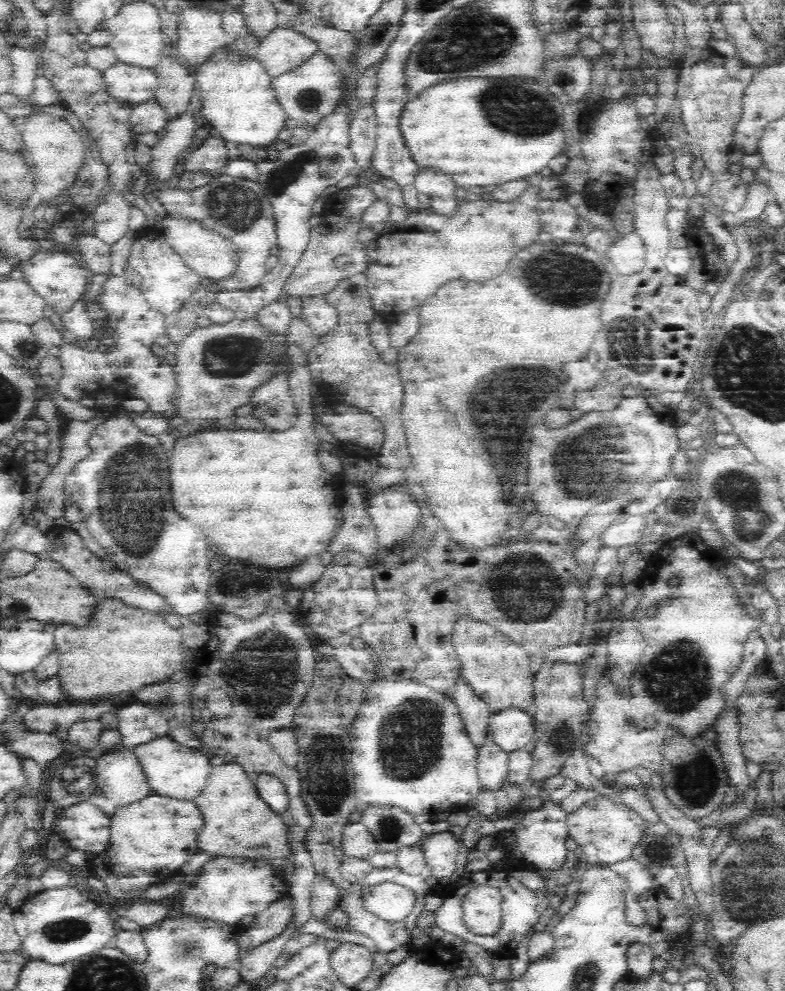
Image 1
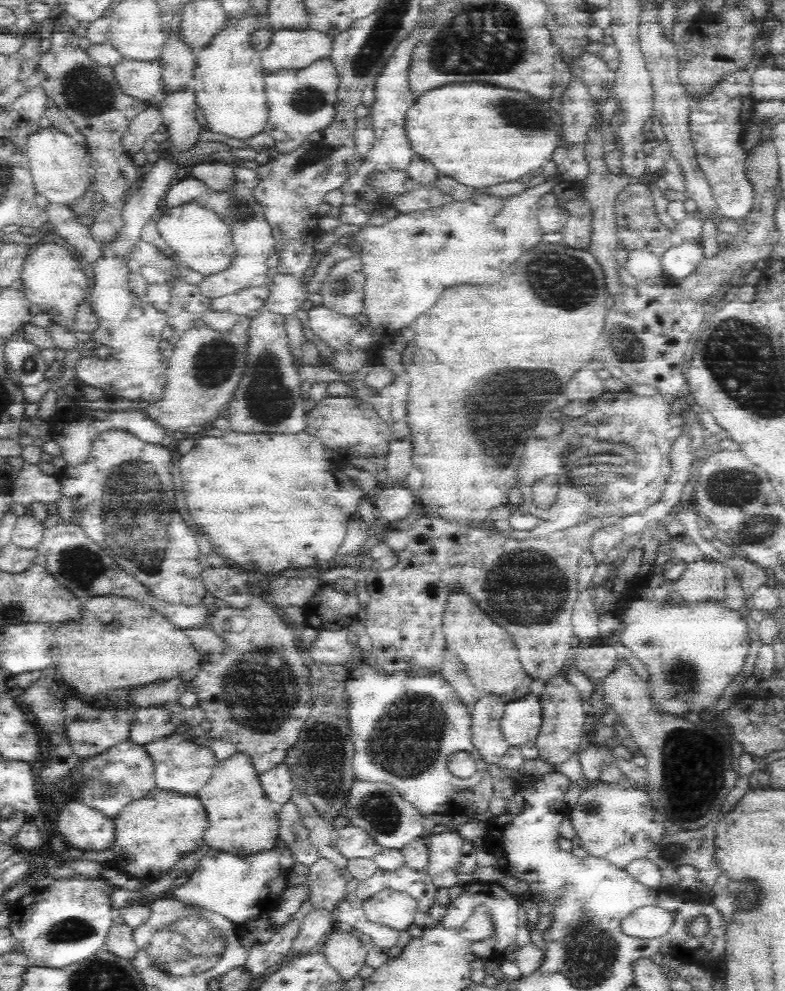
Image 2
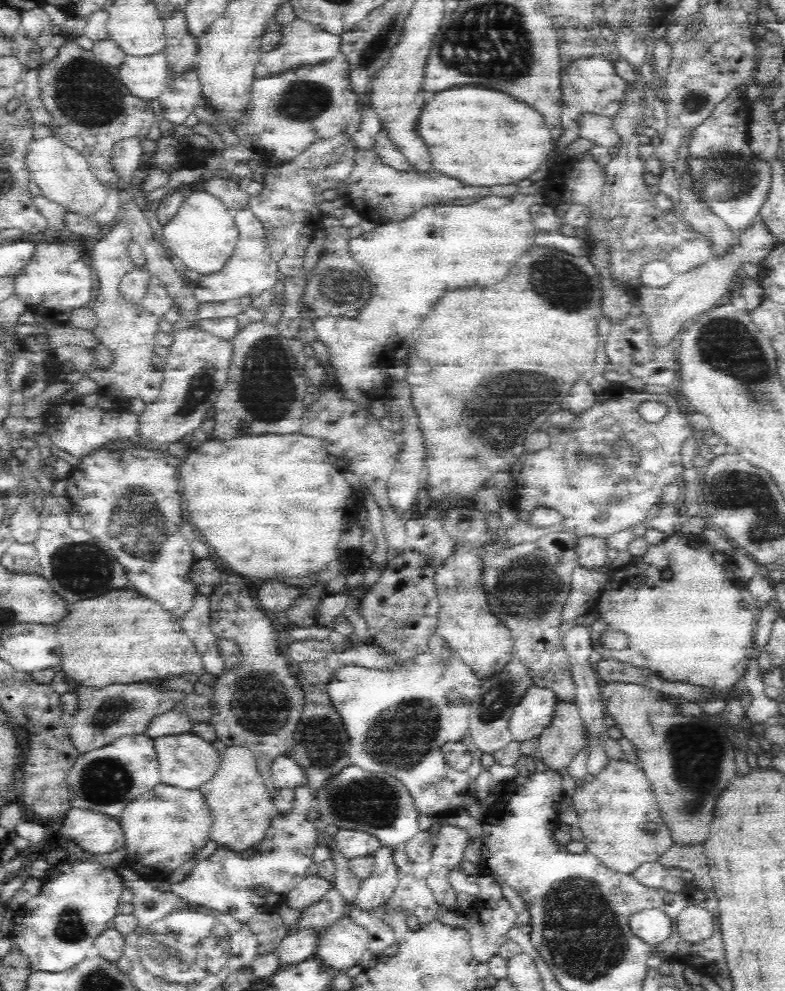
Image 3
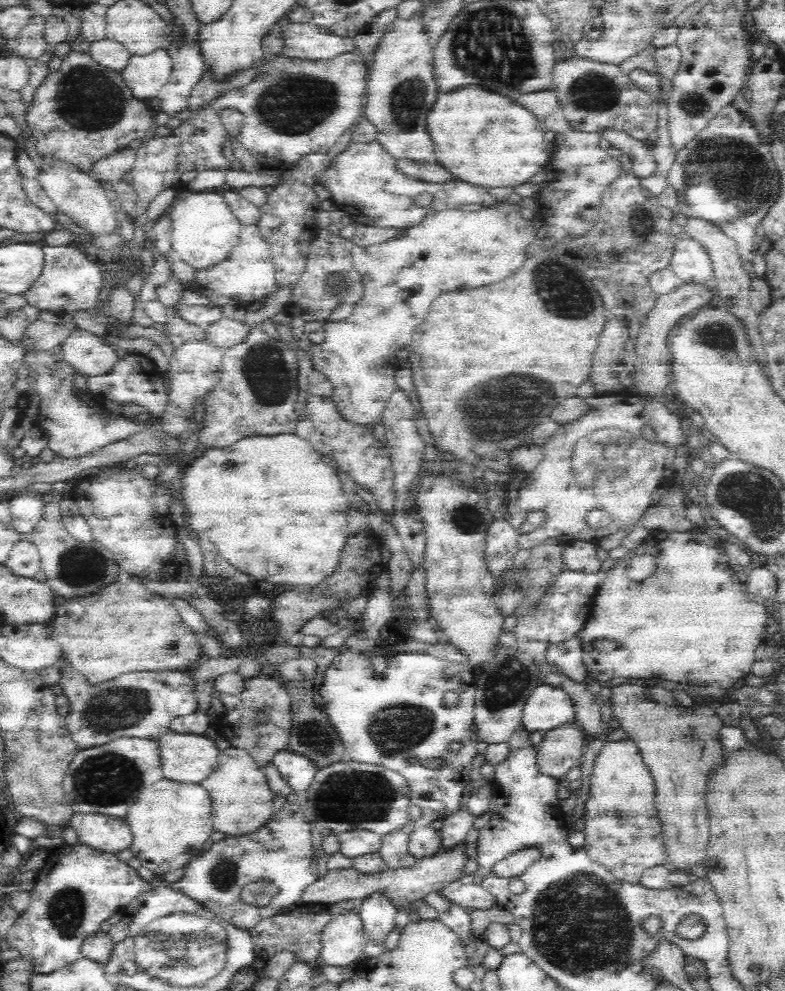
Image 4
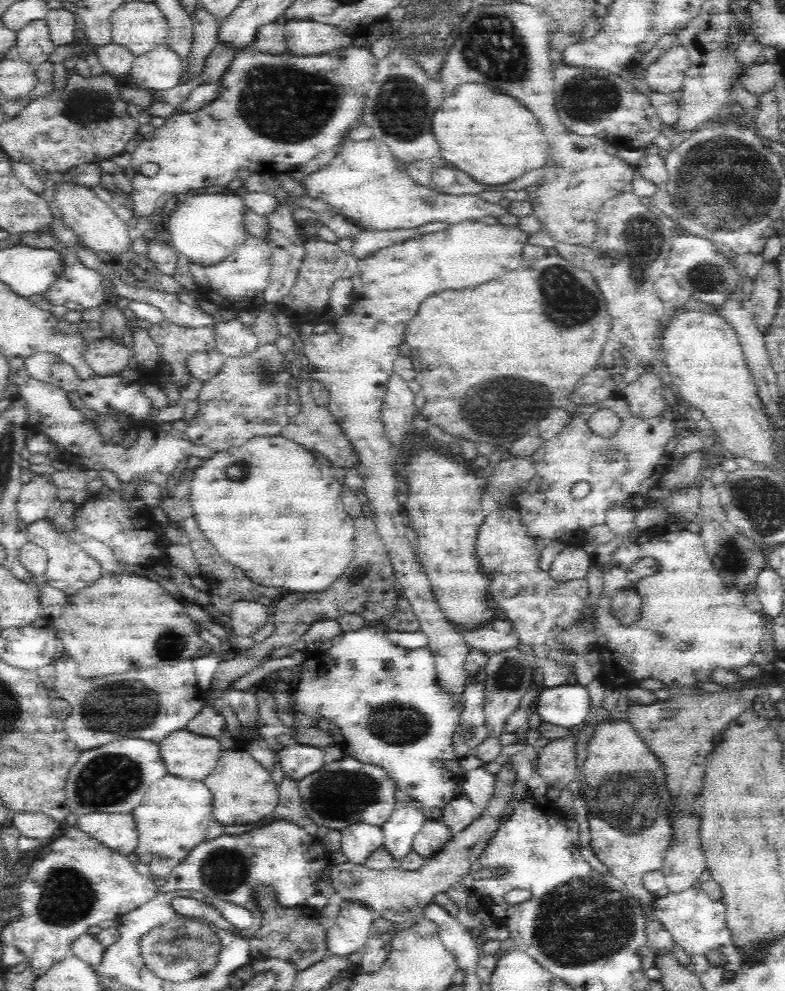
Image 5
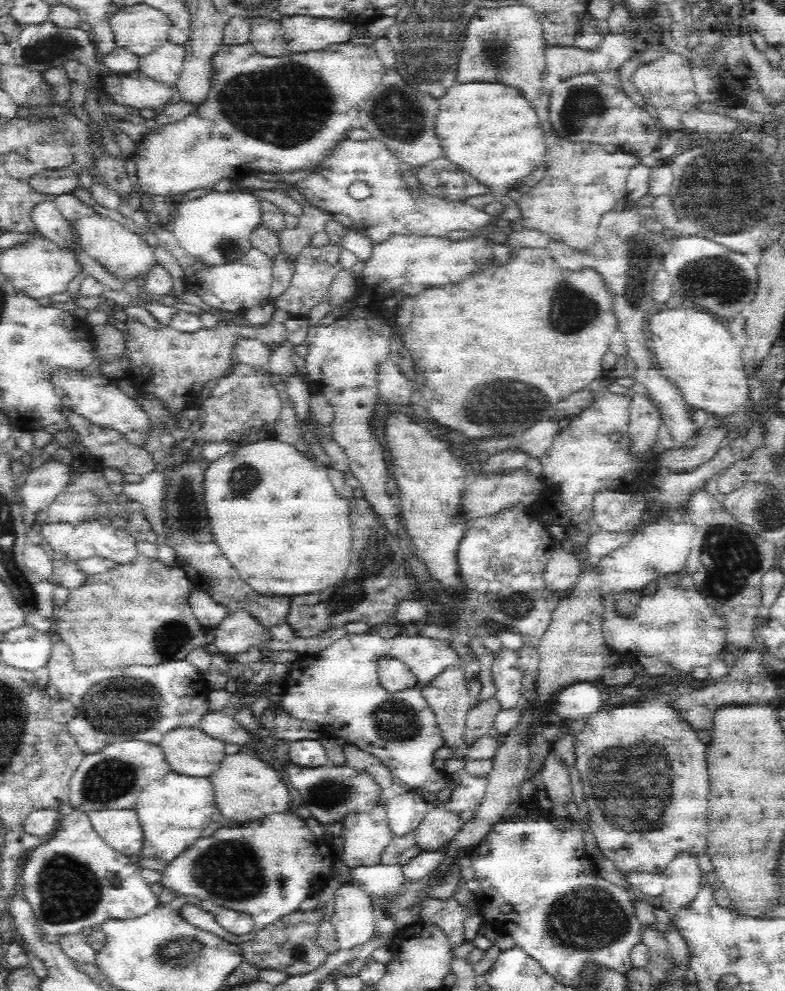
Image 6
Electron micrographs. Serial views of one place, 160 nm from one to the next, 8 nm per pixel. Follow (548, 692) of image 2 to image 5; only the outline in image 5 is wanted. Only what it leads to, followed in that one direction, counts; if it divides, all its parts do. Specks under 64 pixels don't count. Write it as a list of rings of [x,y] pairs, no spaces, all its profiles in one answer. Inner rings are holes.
[[[575,733],[563,734],[564,738],[556,738],[538,749],[539,774],[559,791],[574,781],[577,772]]]

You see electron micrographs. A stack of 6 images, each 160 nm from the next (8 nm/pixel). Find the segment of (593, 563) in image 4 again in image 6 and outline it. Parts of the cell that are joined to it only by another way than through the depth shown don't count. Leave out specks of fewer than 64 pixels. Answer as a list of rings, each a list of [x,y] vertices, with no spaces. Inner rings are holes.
[[[557,544],[546,565],[544,582],[552,592],[566,594],[575,586],[583,568],[580,556],[568,554]]]

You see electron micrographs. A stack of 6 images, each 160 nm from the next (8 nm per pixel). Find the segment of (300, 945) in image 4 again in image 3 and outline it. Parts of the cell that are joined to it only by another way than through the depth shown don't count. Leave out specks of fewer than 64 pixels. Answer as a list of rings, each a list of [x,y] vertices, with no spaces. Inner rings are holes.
[[[332,885],[312,906],[302,910],[298,929],[312,925],[321,934],[347,914],[349,905]],[[276,911],[254,914],[247,925],[257,940],[257,953],[264,954],[278,948],[285,937],[283,918]]]

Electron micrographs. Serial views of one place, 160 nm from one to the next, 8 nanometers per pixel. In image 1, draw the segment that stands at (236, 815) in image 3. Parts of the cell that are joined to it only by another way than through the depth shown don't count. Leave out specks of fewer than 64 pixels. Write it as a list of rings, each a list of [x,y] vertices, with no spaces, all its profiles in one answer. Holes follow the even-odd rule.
[[[231,763],[223,766],[212,766],[204,790],[194,798],[194,802],[196,802],[196,806],[202,814],[202,820],[204,820],[204,826],[202,826],[198,840],[196,840],[200,852],[214,856],[214,858],[218,858],[218,856],[244,856],[247,859],[266,861],[273,858],[288,858],[292,861],[292,858],[294,858],[292,845],[288,841],[288,816],[270,810],[260,799],[254,781],[244,773],[244,769],[239,765]]]

